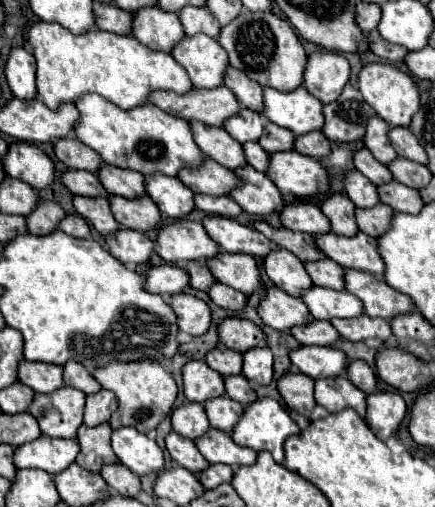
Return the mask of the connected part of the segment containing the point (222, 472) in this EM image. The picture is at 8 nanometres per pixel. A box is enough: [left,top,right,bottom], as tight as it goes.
[198,465,234,489]

